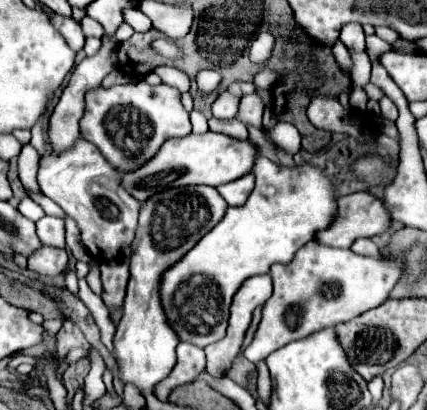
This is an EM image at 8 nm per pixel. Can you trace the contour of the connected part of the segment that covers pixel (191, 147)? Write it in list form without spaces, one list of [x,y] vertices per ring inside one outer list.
[[[208,131],[202,135],[192,133],[182,139],[166,141],[162,145],[162,151],[158,151],[158,155],[152,161],[148,161],[144,169],[138,169],[138,173],[124,173],[122,185],[142,203],[148,197],[172,187],[186,187],[186,185],[218,187],[252,173],[256,153],[258,153],[258,147],[250,137],[234,139],[230,135],[214,133],[214,131]]]

